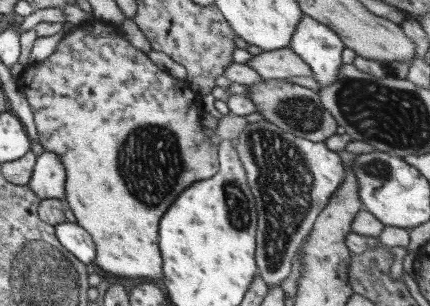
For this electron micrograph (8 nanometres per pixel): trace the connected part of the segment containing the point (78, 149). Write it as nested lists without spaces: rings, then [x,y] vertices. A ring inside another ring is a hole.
[[[93,20],[89,26],[79,26],[74,31],[67,33],[57,44],[51,56],[43,62],[28,64],[16,82],[23,91],[31,107],[34,123],[39,135],[38,140],[45,151],[50,150],[59,155],[66,170],[65,199],[77,219],[77,224],[91,234],[96,246],[96,259],[93,264],[117,278],[125,280],[157,280],[162,278],[162,256],[157,238],[159,238],[159,220],[165,210],[173,204],[173,200],[193,182],[211,178],[220,169],[218,143],[203,132],[201,118],[203,111],[208,107],[207,101],[196,93],[188,82],[177,80],[171,74],[159,68],[147,55],[131,45],[131,39],[125,37],[124,31],[113,24],[101,20]]]

